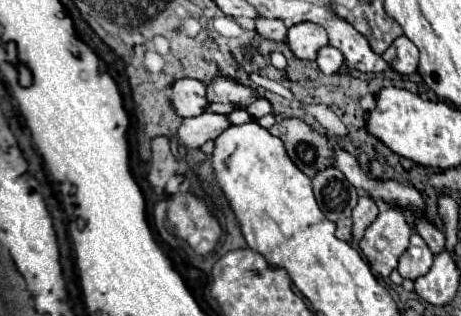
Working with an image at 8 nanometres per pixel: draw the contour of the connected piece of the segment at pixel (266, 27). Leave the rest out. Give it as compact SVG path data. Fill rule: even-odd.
M257 17L255 19L255 27L257 27L257 33L265 39L271 39L271 41L285 41L285 23L283 21L277 21L277 19L267 19L267 17Z

